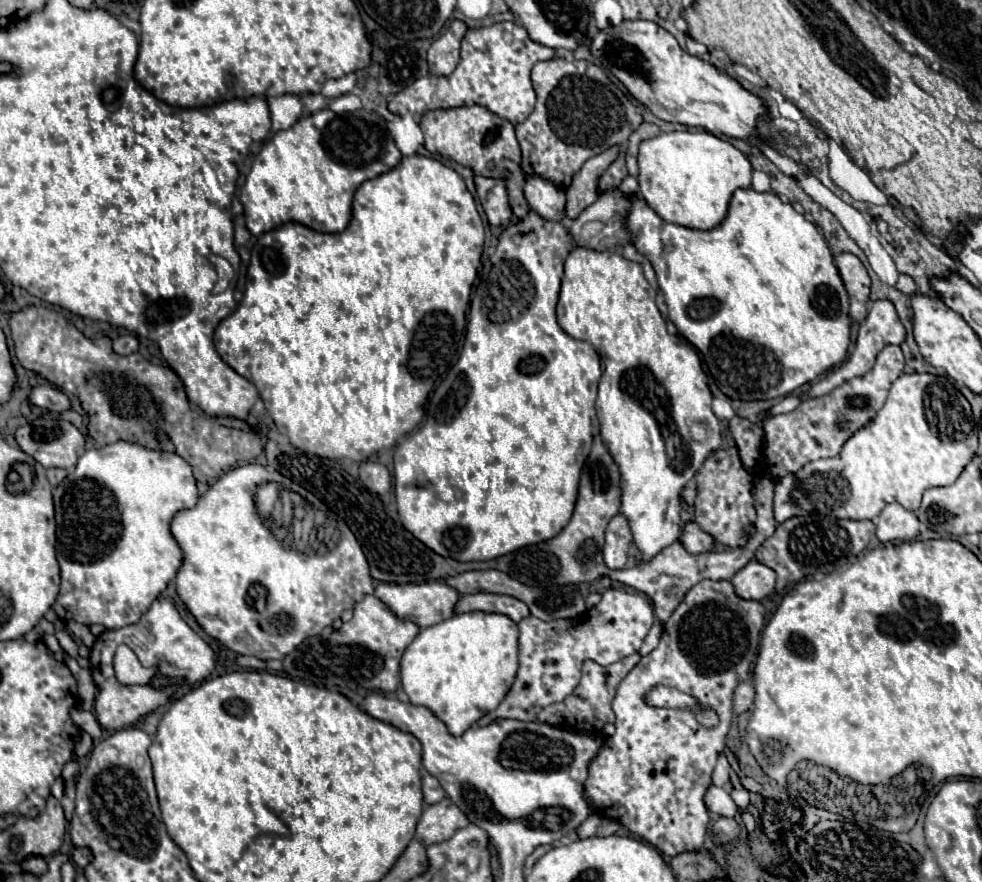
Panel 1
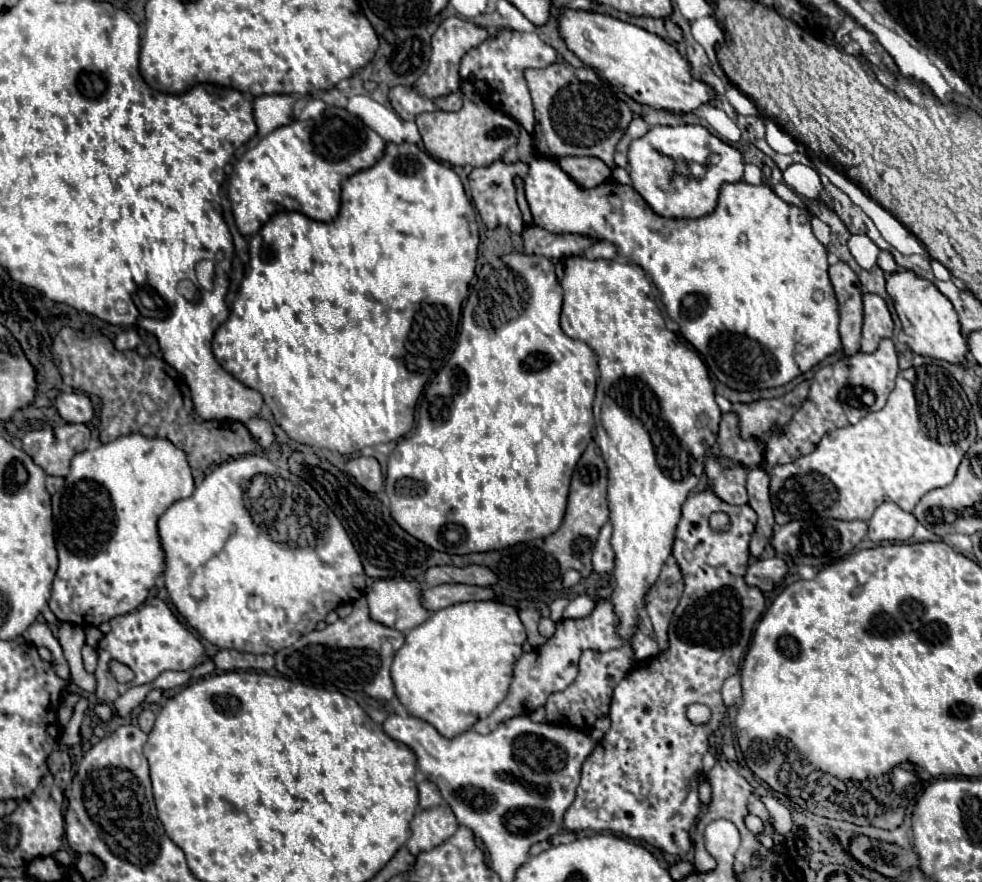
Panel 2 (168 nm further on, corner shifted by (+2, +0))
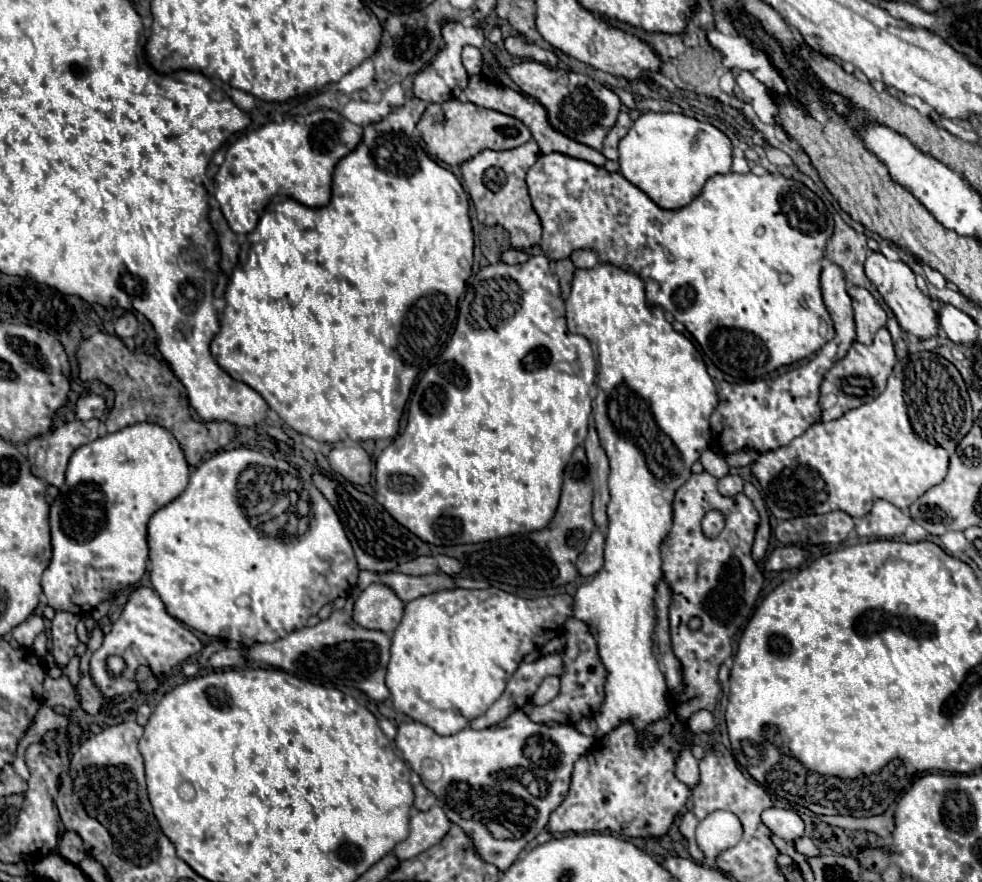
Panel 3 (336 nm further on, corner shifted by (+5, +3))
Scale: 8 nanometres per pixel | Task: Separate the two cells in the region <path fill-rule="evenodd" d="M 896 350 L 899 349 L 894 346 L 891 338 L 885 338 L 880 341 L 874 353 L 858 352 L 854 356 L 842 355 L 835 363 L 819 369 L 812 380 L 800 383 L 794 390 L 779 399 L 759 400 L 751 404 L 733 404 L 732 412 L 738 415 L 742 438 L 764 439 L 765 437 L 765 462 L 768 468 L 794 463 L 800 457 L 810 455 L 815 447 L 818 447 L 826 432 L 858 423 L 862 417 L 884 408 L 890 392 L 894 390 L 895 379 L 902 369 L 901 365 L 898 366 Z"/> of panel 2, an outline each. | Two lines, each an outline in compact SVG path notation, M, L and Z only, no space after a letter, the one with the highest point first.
M891 338L882 339L874 353L842 355L835 363L826 365L815 373L809 382L807 396L794 411L786 425L773 429L765 437L766 467L794 463L800 457L810 455L826 432L858 423L862 417L881 411L894 390L895 379L902 369L898 366L898 347Z
M804 381L783 397L759 400L751 404L733 404L732 412L739 418L742 438L764 439L773 429L780 428L792 417L807 396L809 382Z

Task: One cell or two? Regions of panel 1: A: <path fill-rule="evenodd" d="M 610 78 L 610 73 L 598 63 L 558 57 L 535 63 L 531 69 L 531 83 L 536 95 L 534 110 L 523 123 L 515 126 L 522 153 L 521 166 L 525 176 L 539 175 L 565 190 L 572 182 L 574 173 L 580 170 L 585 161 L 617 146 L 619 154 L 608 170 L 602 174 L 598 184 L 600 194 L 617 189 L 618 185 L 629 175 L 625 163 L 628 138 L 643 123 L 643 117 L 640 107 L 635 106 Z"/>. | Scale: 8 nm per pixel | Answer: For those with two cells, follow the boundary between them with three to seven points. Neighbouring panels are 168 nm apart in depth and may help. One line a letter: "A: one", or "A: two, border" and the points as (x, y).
A: one

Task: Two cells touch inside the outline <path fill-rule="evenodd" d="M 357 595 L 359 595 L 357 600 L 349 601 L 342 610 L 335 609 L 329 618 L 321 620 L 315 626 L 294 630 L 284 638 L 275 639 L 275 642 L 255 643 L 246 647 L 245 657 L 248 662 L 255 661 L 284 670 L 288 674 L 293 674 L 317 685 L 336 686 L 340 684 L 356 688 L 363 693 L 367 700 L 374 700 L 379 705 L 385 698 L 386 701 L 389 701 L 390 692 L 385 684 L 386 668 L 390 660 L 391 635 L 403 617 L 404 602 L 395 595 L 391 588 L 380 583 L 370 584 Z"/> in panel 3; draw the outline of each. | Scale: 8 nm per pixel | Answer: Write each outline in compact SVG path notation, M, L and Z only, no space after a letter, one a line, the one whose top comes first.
M380 583L370 584L357 595L359 598L352 600L355 623L391 636L403 617L404 602L391 588Z
M349 601L342 610L335 609L329 618L321 620L315 626L294 630L284 638L275 639L275 642L255 643L246 647L245 657L248 662L255 661L275 669L284 670L288 674L293 674L317 685L336 686L340 684L349 688L356 688L363 693L367 700L374 700L381 705L381 700L385 700L385 698L386 701L390 700L390 692L385 684L385 679L386 668L390 660L392 637L385 632L362 628L353 620L352 611L352 602Z

